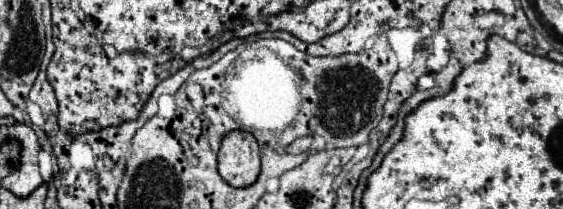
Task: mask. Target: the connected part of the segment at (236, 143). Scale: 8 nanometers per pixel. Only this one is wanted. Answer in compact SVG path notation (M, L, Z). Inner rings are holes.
M231 131L219 149L219 175L231 187L249 187L261 171L259 143L251 133Z

